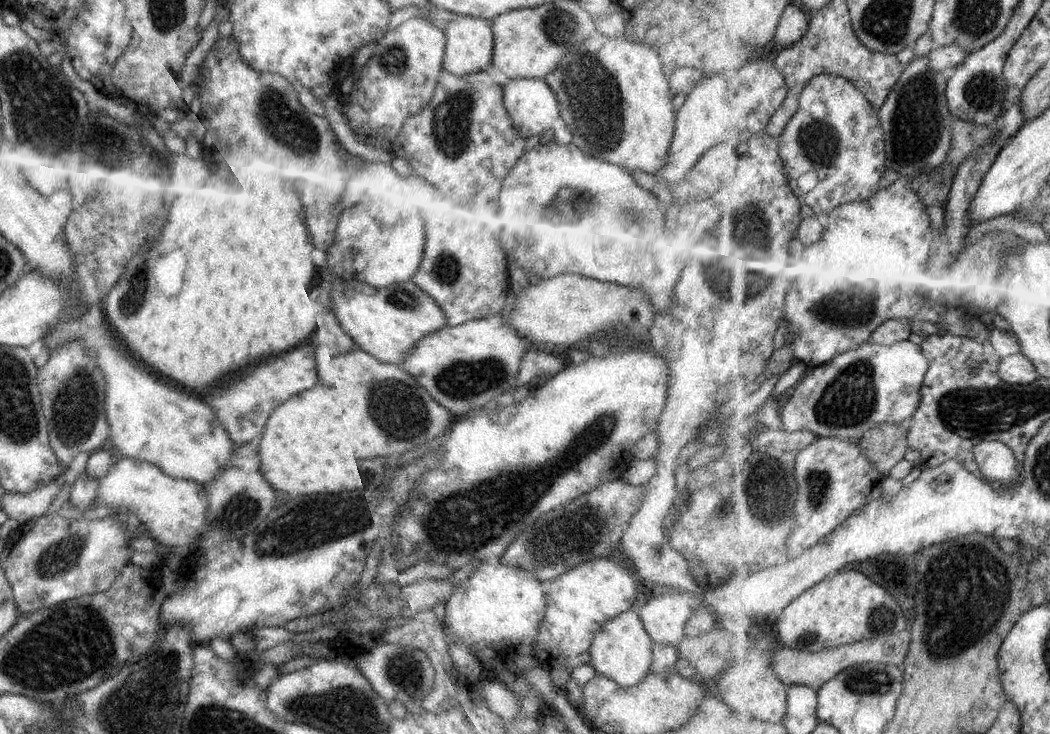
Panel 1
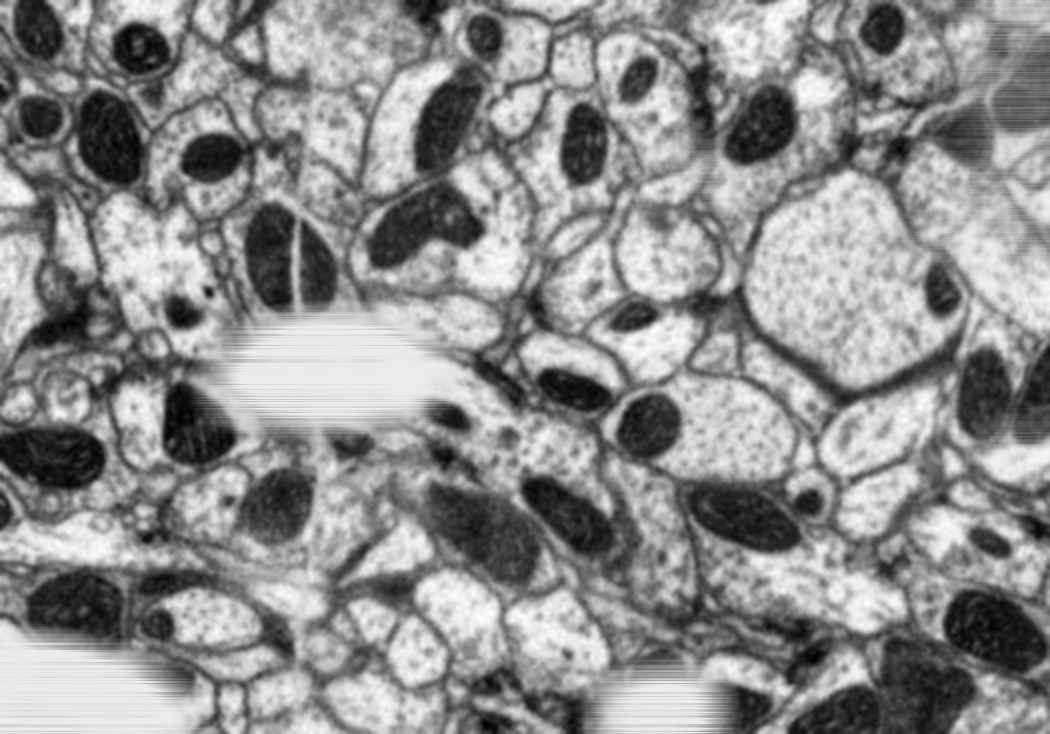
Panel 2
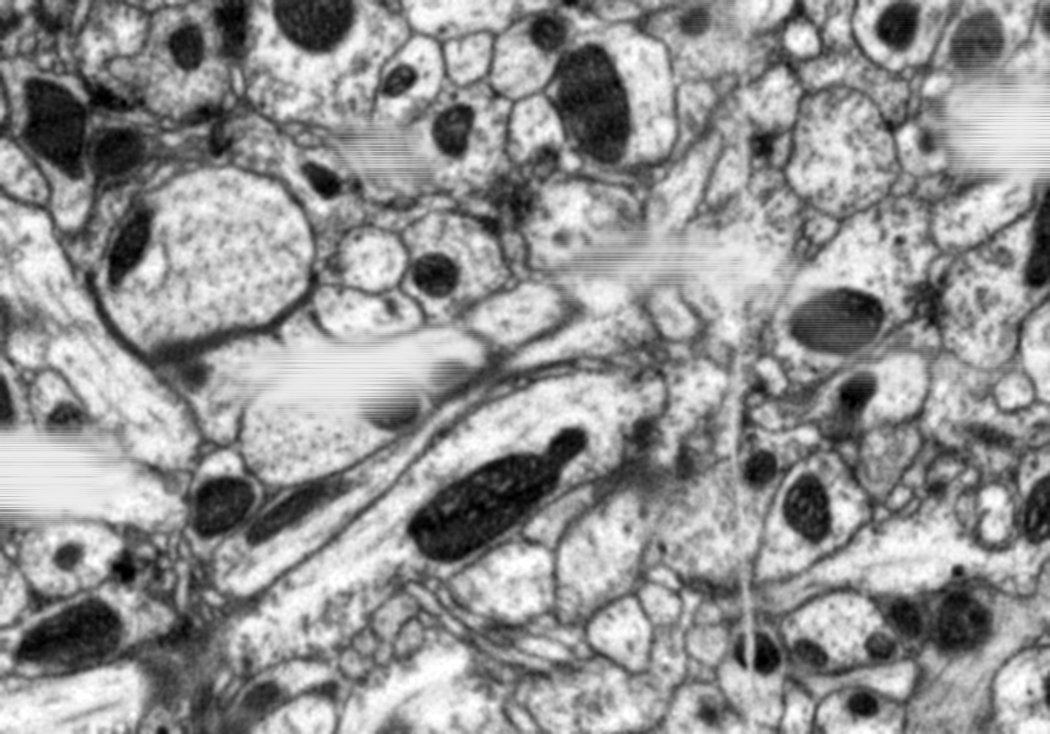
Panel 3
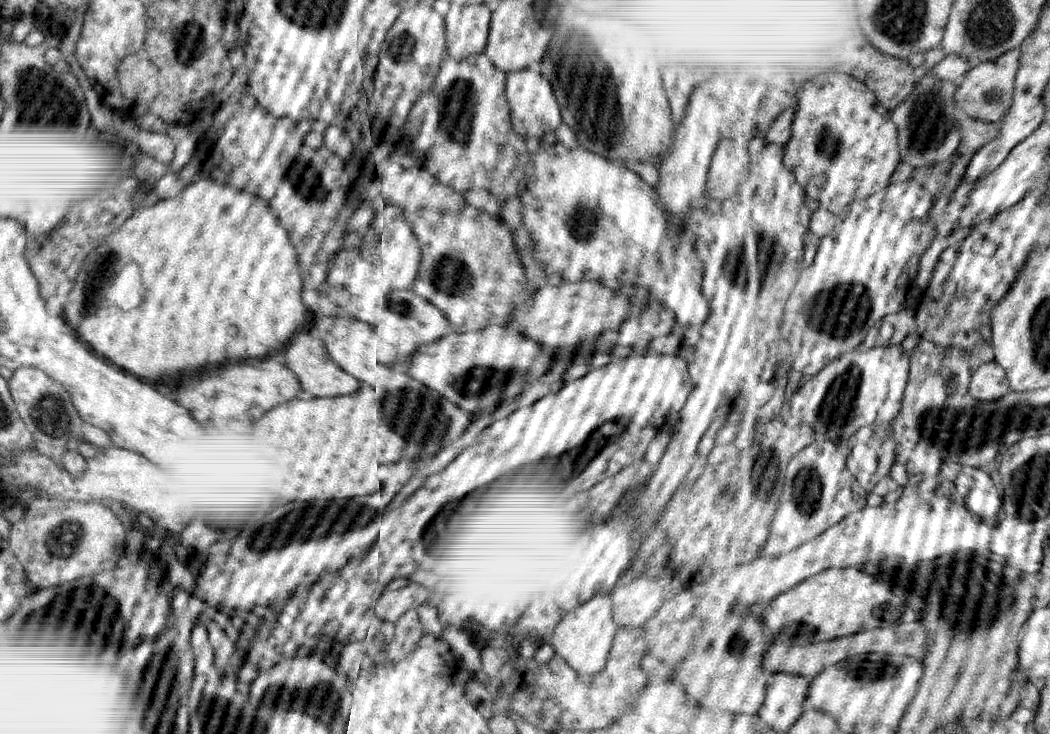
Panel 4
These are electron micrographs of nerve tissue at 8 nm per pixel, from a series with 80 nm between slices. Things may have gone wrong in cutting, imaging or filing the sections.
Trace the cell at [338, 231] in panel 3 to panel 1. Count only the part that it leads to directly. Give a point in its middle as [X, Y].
[253, 114]

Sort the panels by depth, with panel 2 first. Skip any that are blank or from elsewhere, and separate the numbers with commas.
2, 1, 4, 3

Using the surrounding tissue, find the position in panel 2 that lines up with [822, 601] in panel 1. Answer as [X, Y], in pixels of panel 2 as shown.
[219, 606]

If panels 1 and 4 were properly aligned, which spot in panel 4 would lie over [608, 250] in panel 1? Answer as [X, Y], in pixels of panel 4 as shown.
[627, 263]

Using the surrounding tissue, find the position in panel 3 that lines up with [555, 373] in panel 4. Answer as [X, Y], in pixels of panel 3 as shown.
[521, 372]

